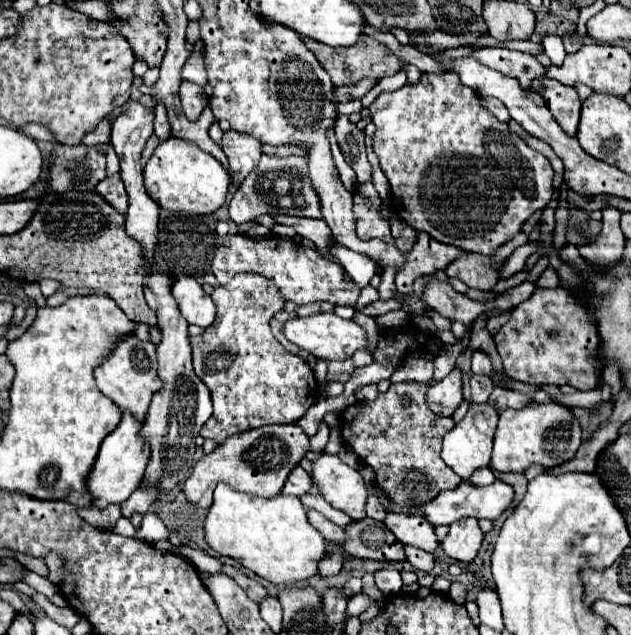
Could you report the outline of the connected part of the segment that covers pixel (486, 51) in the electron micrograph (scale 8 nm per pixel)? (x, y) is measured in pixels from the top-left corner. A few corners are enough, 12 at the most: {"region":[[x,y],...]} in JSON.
{"region":[[480,48],[474,56],[516,76],[524,88],[544,66],[530,54],[506,48]]}

